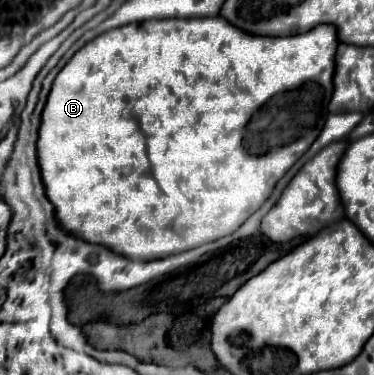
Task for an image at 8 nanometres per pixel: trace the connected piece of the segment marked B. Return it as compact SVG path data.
M220 17L152 19L98 35L56 75L42 111L36 155L44 193L54 205L58 225L82 241L104 245L118 255L138 261L176 255L230 235L270 197L276 181L308 151L322 131L328 115L328 97L332 95L332 53L336 47L338 39L332 25L318 25L292 37L250 37L248 33L238 33L238 29L232 29Z

